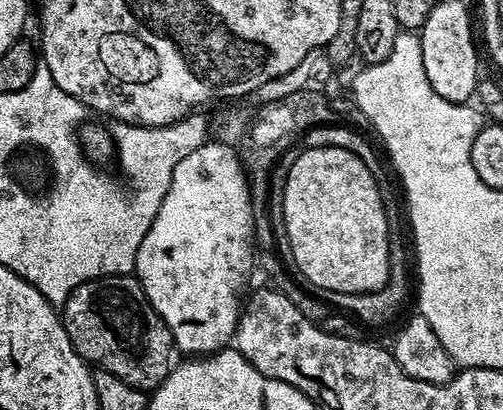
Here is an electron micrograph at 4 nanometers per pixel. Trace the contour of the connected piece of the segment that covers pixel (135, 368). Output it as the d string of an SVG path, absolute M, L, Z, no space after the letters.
M133 274L105 275L82 283L70 294L68 301L61 304L60 318L81 359L85 359L87 364L93 365L97 370L107 371L120 377L120 381L136 389L152 393L172 370L170 354L175 354L176 351L172 333L156 313L156 309L152 309L141 283Z

